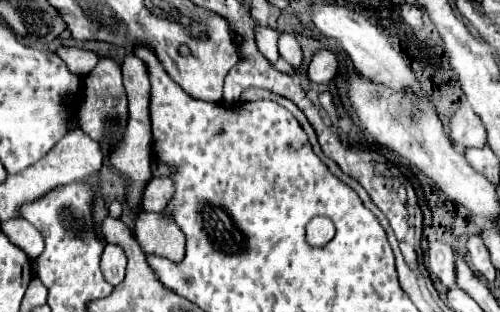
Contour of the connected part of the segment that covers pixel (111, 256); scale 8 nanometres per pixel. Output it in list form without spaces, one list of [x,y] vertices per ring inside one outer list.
[[[105,244],[103,254],[101,254],[101,272],[103,272],[105,280],[113,286],[123,282],[125,266],[127,266],[125,250],[115,244]]]

